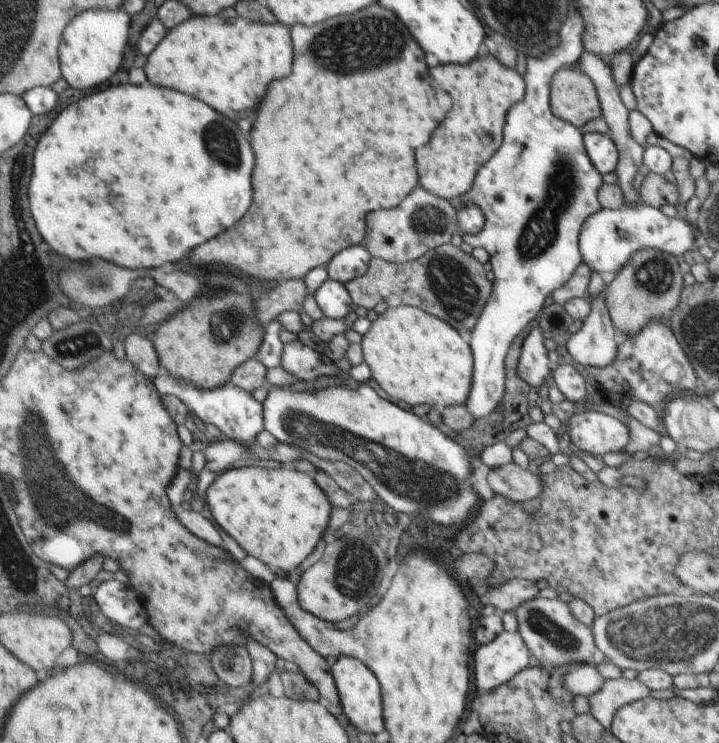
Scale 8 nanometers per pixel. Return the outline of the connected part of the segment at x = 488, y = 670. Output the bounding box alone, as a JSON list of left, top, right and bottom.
[474,631,533,692]

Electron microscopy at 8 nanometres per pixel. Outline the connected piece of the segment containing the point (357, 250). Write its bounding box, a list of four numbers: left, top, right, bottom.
[327,243,372,284]

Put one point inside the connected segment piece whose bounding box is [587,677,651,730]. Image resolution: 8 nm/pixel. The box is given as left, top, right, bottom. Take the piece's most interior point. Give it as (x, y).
(615, 693)

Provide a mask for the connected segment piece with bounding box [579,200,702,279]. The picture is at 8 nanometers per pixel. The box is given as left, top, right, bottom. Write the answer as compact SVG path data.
M642 200L636 206L622 205L616 210L601 208L586 218L579 234L583 262L606 279L613 277L638 250L656 248L680 259L684 252L695 250L701 243L700 232L693 221L680 216L670 218L661 209L648 206Z

